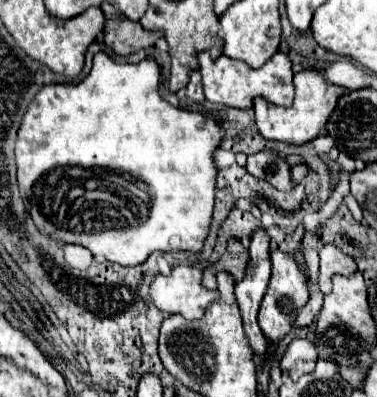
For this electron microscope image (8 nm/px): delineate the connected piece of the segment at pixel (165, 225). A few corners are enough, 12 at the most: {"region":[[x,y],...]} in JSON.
{"region":[[104,52],[16,138],[42,234],[200,252],[222,128]]}

